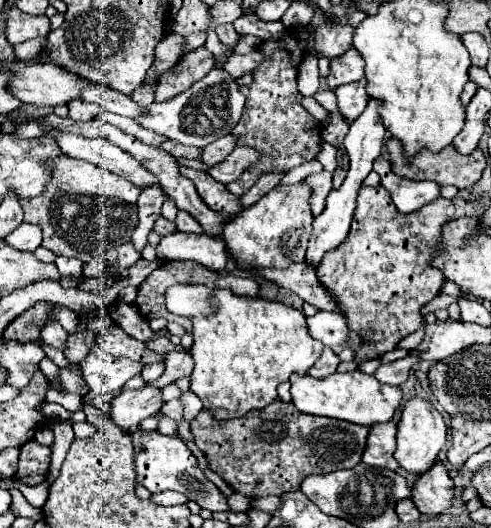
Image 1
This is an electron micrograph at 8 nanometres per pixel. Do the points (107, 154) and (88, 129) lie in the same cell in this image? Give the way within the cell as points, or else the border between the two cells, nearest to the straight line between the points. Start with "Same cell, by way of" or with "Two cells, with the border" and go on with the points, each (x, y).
Two cells, with the border (61, 130), (89, 138), (107, 139), (110, 143), (126, 150), (126, 153), (135, 158)

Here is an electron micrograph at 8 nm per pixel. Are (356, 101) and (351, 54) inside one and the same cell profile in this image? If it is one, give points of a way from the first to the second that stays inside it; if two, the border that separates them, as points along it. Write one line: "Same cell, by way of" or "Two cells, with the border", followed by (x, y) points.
Two cells, with the border (333, 90), (337, 89), (338, 87), (341, 87), (342, 85), (354, 83), (354, 81), (360, 81), (360, 79), (365, 78)

